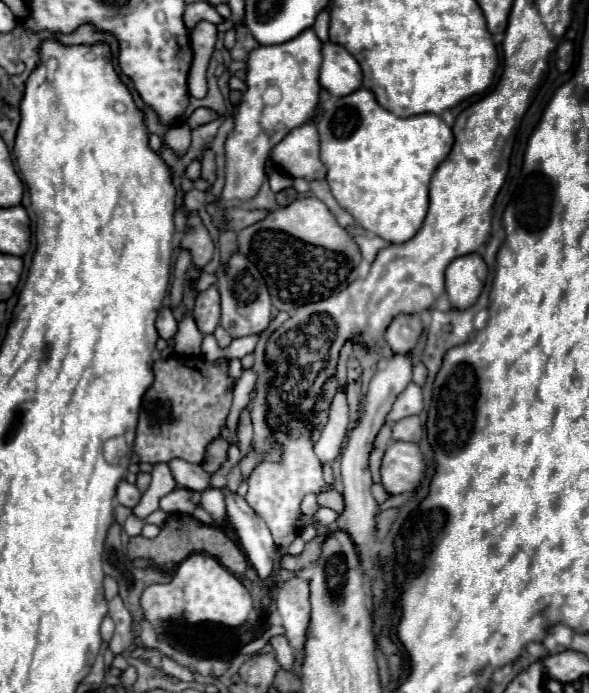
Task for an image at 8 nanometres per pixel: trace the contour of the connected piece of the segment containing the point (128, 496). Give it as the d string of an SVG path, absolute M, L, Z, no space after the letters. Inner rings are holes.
M122 481L122 483L118 485L116 501L118 501L120 505L124 505L124 507L128 507L128 509L134 509L134 507L138 505L140 497L142 497L142 493L138 491L136 485L130 485L130 483L126 483L126 481Z

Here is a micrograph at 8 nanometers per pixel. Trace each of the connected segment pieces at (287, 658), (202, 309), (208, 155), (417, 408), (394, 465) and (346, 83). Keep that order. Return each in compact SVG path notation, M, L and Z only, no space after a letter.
M276 635L276 637L272 637L268 643L274 647L274 651L276 651L276 655L278 655L278 663L280 663L286 671L294 671L294 649L290 647L288 639L286 639L284 635Z
M210 287L196 295L196 305L192 315L202 333L214 333L220 321L220 293L216 287Z
M212 147L204 149L204 155L202 155L200 163L202 163L202 177L208 179L210 183L214 183L214 179L216 179L216 159L214 159Z
M410 383L396 399L392 411L388 413L386 421L400 421L404 417L410 415L420 415L420 411L424 409L424 401L422 401L422 389L416 383Z
M404 441L392 443L384 453L380 473L382 485L388 493L398 495L414 491L426 473L426 461L420 447Z
M324 43L324 63L320 67L320 85L336 97L344 97L362 87L362 69L358 61L340 45Z

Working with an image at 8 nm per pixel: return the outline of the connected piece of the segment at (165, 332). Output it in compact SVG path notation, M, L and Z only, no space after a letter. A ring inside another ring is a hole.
M164 307L164 309L160 309L160 313L158 313L158 319L156 319L156 329L158 329L158 335L162 337L162 339L172 339L174 335L176 335L176 319L174 319L174 315L172 315L172 311L168 309L168 307Z

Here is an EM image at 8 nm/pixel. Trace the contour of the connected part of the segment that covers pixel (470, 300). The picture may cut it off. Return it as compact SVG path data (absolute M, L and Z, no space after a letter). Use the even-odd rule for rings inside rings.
M478 253L454 259L446 269L446 293L454 309L474 305L486 279L486 263Z

